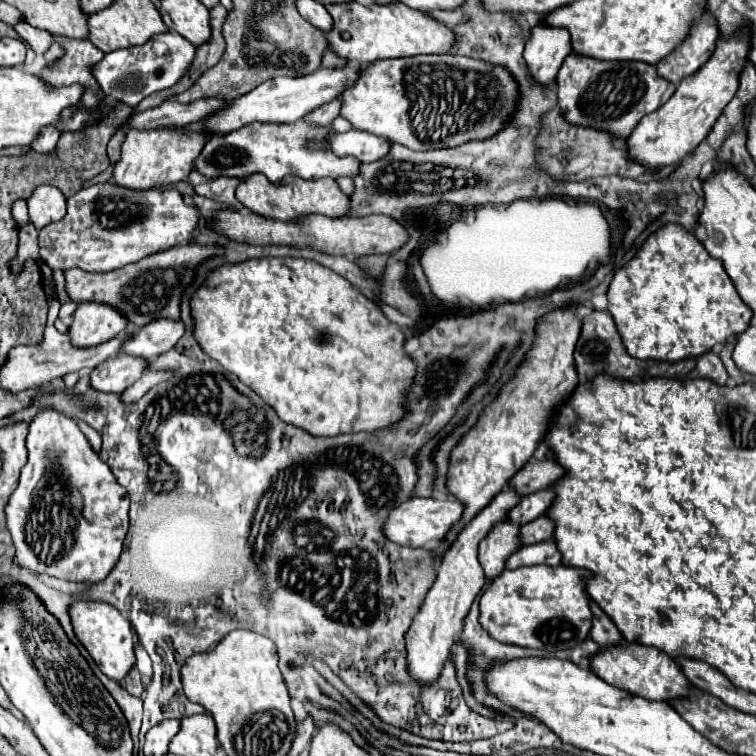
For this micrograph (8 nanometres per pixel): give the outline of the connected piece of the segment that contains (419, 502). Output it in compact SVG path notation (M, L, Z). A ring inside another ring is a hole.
M411 498L409 502L403 502L395 510L391 510L387 522L385 522L385 536L401 546L411 548L437 548L441 542L445 542L449 530L461 520L463 504L459 500L435 500L435 498Z

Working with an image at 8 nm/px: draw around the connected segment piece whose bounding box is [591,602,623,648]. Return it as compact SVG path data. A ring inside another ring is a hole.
M591 602L591 610L593 610L593 628L591 628L591 638L601 646L601 648L611 648L611 646L619 646L623 642L623 636L619 632L619 628L613 624L613 620L595 604Z

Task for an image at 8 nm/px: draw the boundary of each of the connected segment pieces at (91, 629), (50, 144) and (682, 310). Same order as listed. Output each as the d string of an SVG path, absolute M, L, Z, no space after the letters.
M77 600L69 606L69 618L75 630L75 636L85 646L89 656L101 668L105 676L111 680L121 682L131 666L135 666L135 652L133 652L133 626L131 622L117 612L111 604L99 600Z
M45 130L45 134L41 134L41 138L37 142L33 142L31 148L39 154L51 154L57 146L57 140L59 140L57 130Z
M667 224L647 238L637 256L613 276L607 300L607 310L617 324L627 352L639 360L679 362L703 356L715 344L725 344L727 338L741 334L751 320L751 308L739 298L721 262L711 258L703 244L679 224Z

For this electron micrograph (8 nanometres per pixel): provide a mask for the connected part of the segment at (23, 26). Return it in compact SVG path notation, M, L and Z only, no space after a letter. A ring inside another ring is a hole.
M17 22L17 24L13 26L13 30L17 32L19 40L25 42L27 46L31 46L31 50L33 50L35 54L39 54L39 56L45 54L45 52L49 50L51 42L53 42L53 38L51 38L47 32L41 32L41 30L29 26L27 22Z

